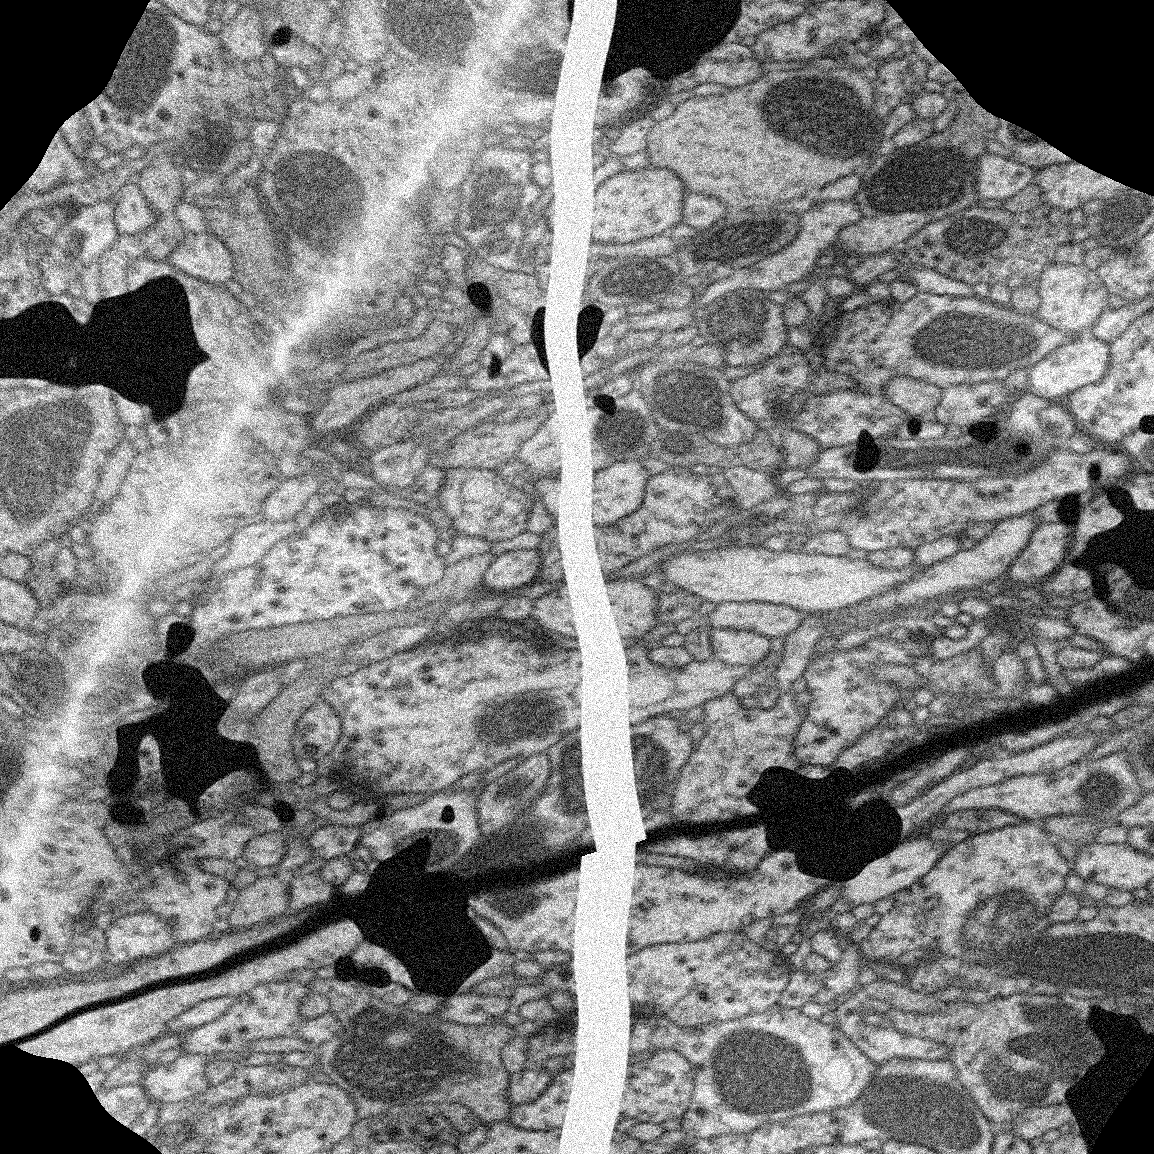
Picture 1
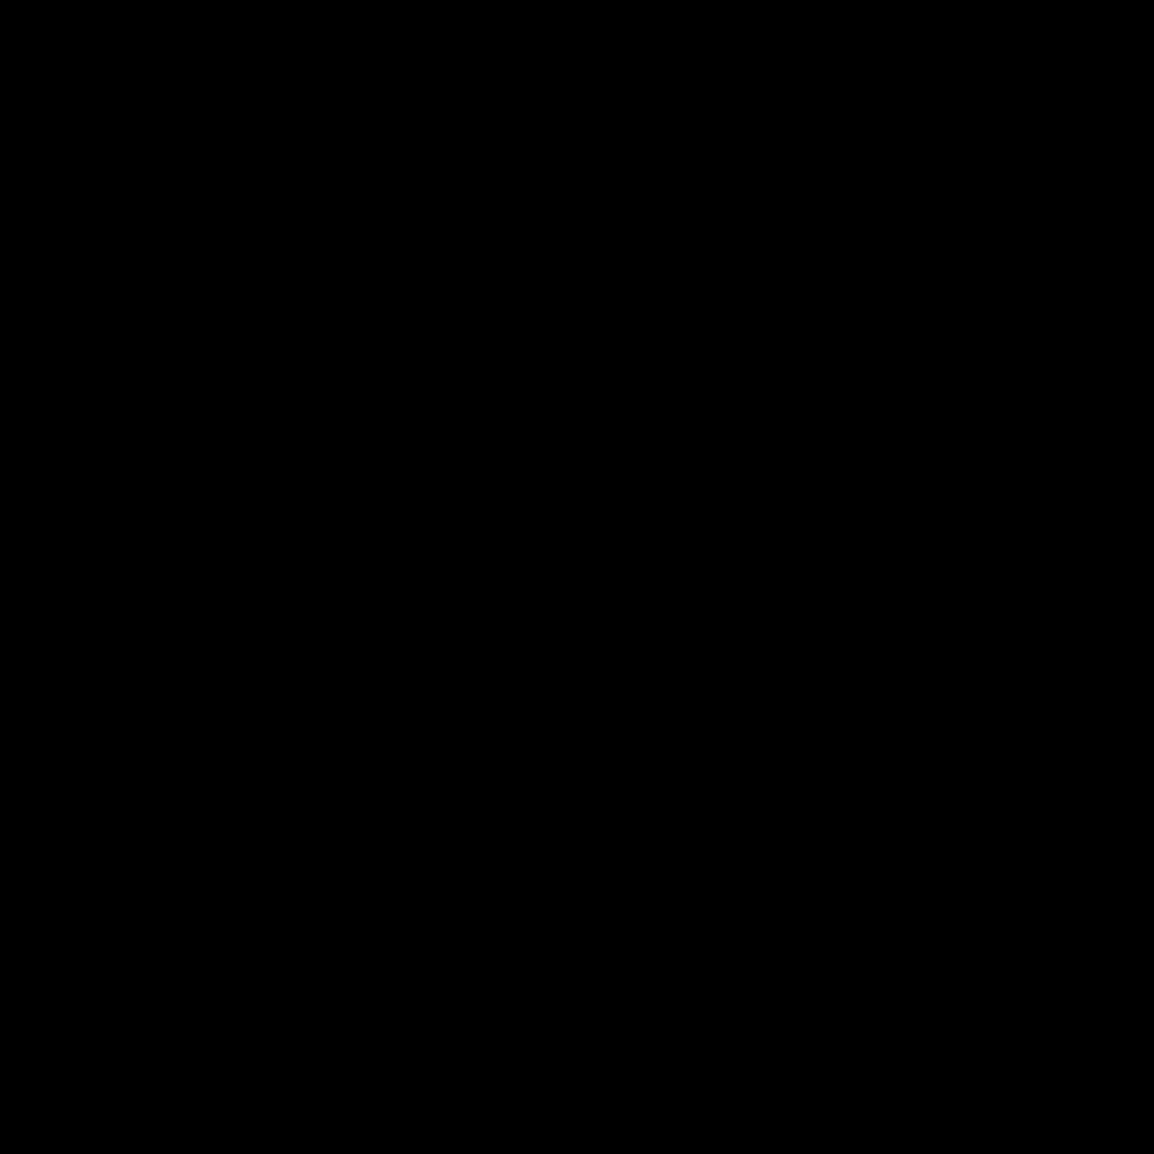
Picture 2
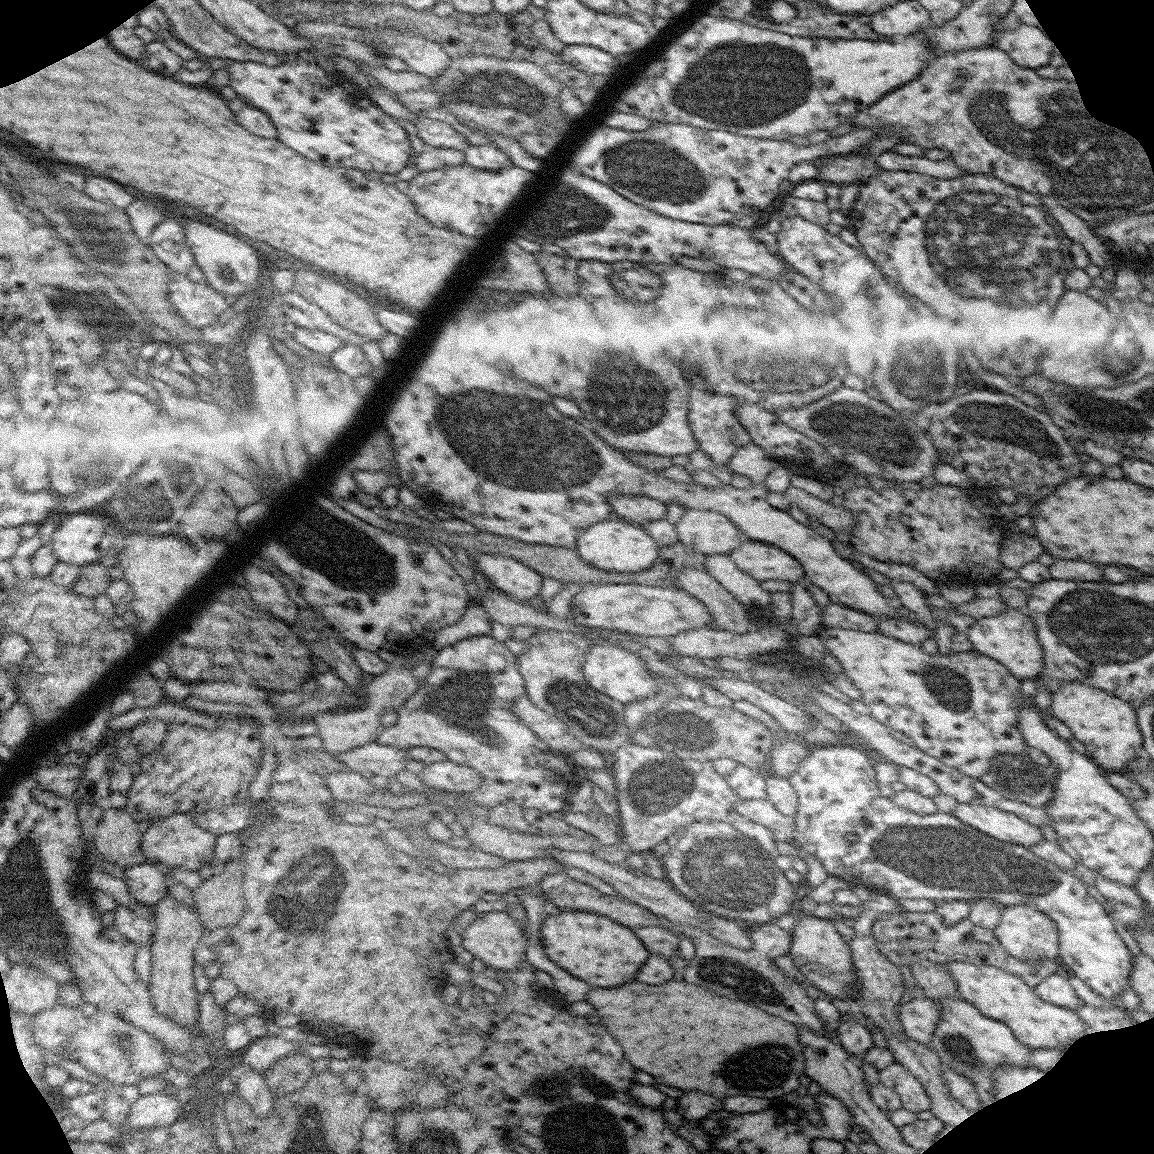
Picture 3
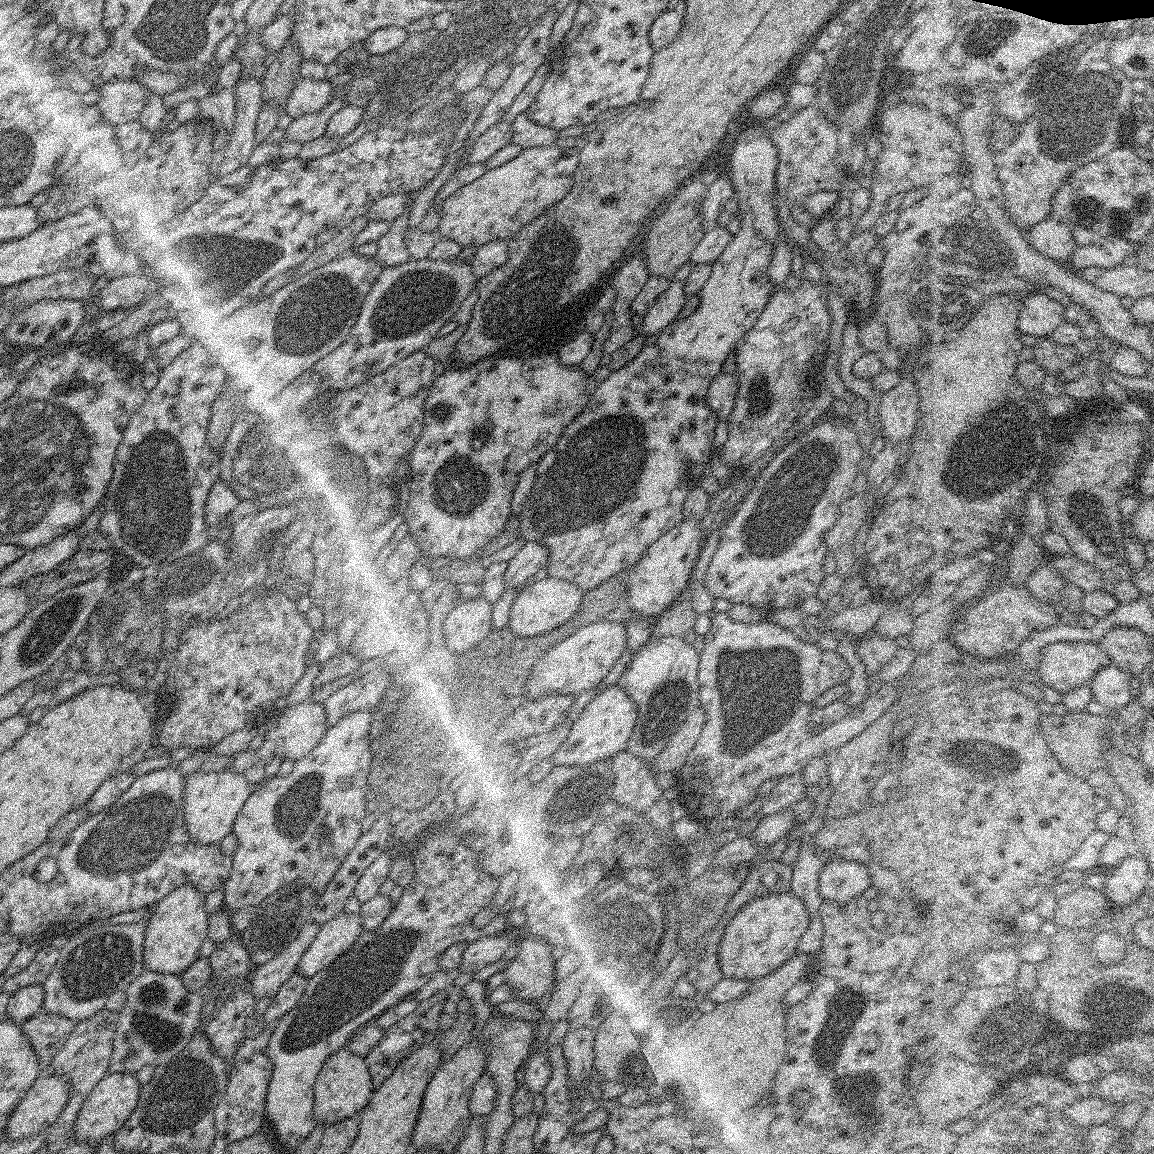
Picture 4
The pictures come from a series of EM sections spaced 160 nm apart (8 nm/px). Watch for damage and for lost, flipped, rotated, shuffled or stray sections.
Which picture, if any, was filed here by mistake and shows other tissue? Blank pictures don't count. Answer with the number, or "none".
none

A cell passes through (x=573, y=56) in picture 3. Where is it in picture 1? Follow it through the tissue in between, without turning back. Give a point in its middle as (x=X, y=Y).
(x=522, y=1088)

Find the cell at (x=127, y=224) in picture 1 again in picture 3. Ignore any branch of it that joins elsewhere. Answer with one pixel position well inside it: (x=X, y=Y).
(x=145, y=884)

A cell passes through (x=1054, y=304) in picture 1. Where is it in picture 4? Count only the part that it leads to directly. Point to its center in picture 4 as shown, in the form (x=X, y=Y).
(x=344, y=1088)

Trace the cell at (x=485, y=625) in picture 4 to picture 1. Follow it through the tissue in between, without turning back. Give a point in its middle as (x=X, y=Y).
(x=731, y=647)

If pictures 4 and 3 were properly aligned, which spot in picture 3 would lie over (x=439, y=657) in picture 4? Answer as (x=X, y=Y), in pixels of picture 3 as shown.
(x=738, y=543)

